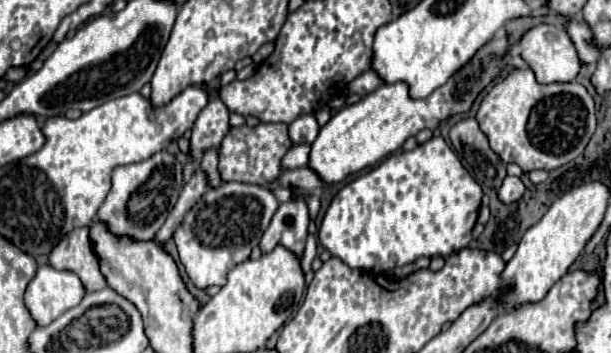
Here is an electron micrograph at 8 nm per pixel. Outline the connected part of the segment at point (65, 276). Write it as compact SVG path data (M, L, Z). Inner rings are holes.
M39 266L35 278L25 292L25 304L37 326L47 326L63 312L75 308L83 296L85 286L75 272Z

